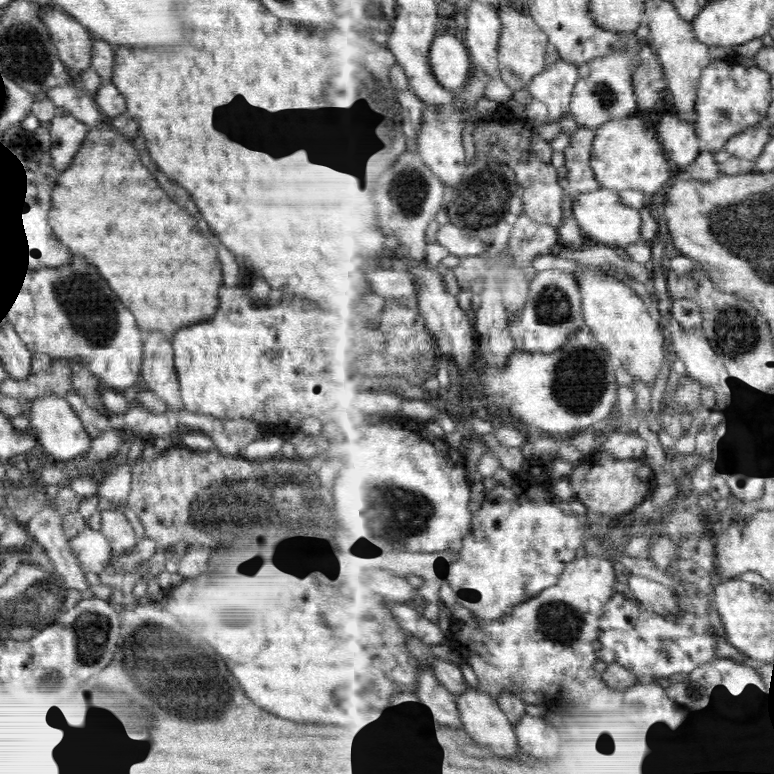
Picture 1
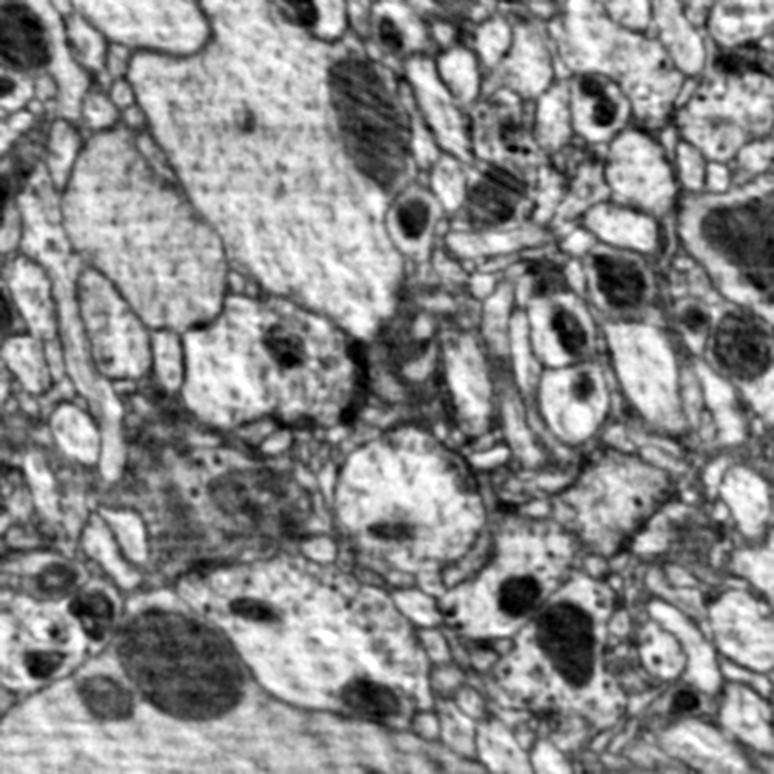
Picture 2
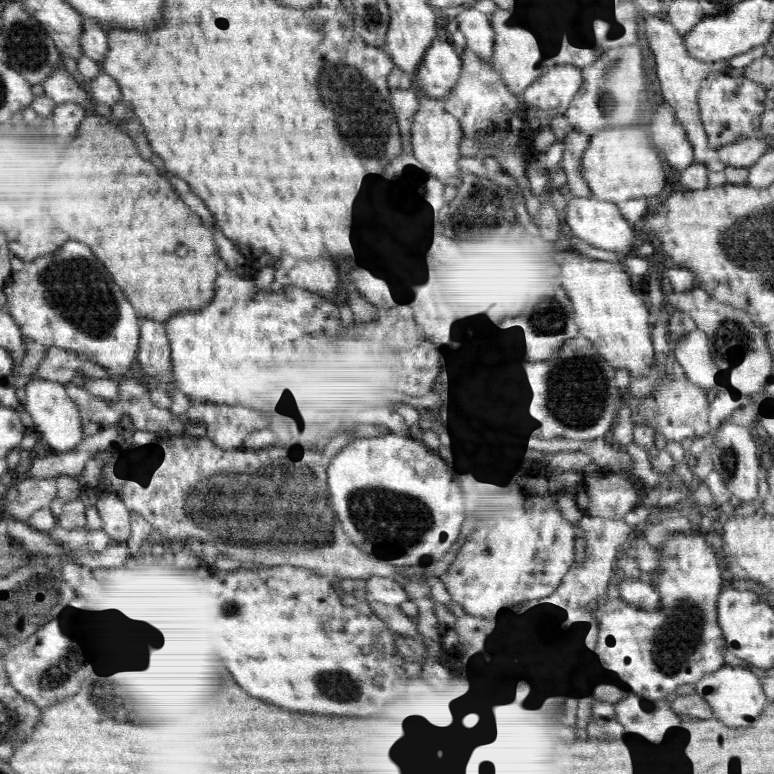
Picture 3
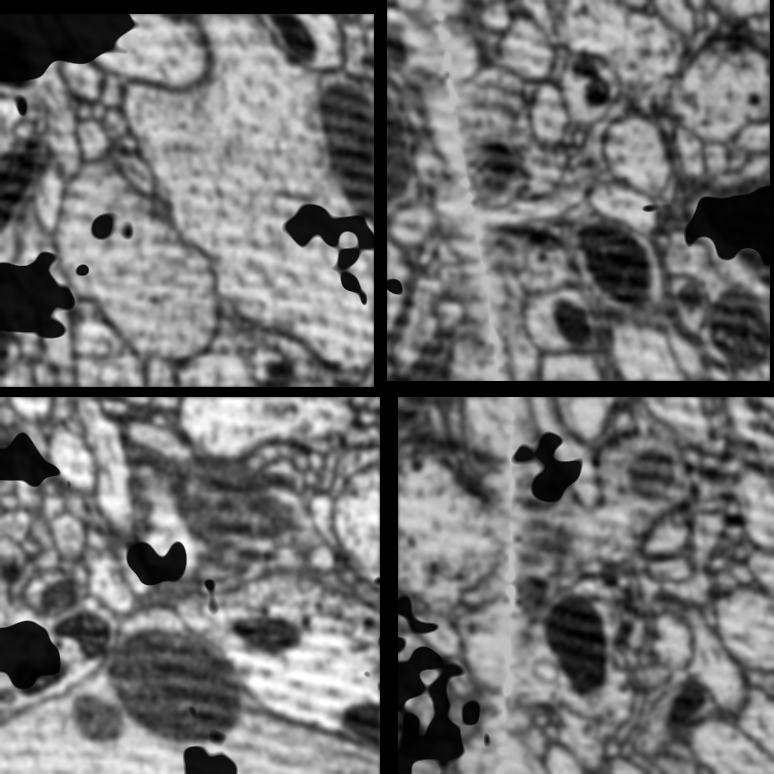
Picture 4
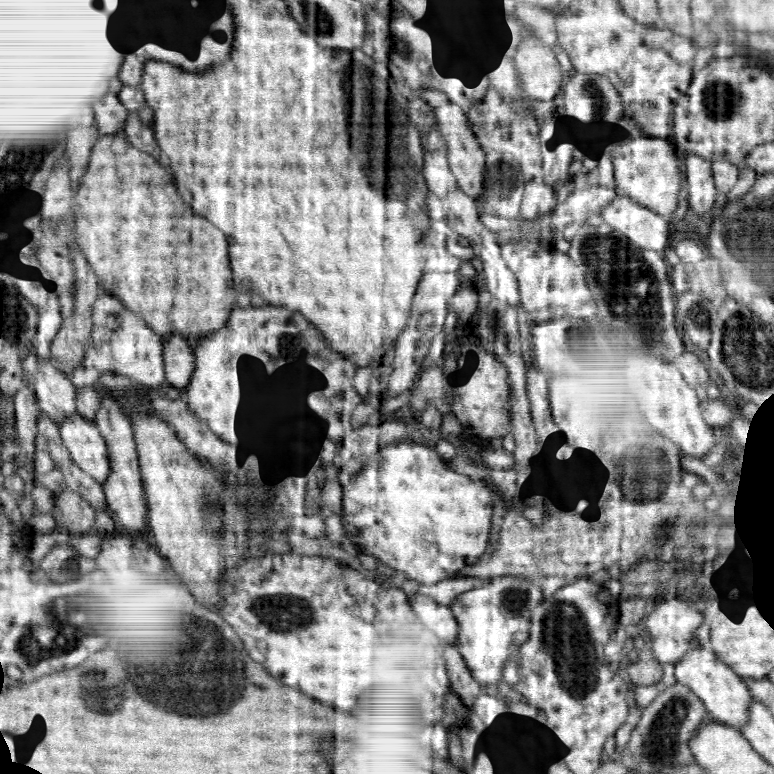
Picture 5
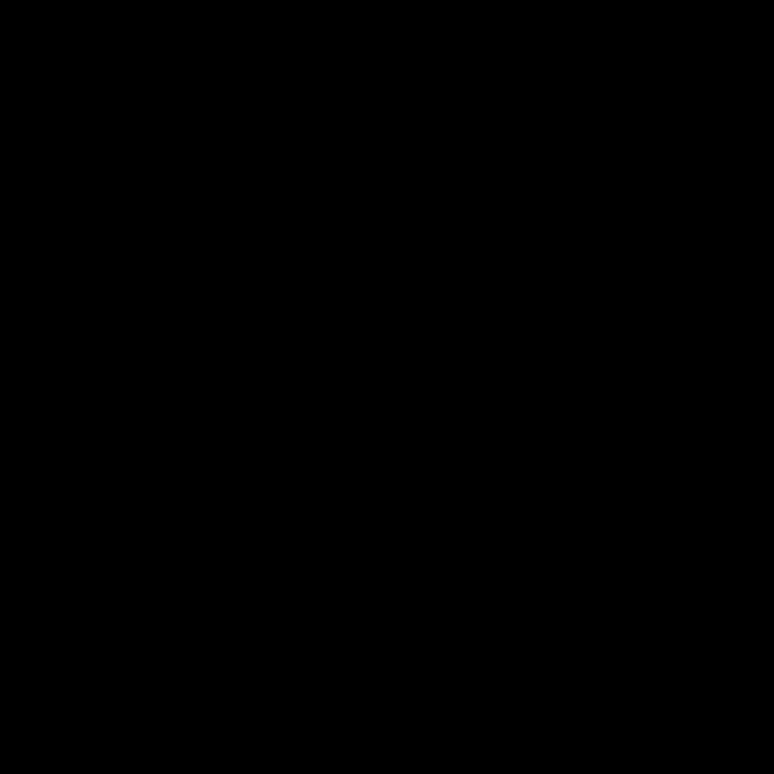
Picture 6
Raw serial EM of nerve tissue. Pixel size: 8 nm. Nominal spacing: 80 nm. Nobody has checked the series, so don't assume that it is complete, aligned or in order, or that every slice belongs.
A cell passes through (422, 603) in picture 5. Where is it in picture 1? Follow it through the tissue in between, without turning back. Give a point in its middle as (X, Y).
(396, 588)

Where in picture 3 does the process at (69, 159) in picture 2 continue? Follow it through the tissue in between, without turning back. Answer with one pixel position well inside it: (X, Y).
(67, 117)

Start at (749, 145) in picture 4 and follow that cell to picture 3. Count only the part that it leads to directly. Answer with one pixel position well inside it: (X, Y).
(745, 153)

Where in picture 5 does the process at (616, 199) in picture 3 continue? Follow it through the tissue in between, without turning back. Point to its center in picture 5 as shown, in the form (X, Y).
(650, 170)

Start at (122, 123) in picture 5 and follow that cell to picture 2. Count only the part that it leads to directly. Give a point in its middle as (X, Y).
(100, 112)

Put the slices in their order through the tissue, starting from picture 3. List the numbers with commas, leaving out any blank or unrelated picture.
3, 1, 2, 4, 5

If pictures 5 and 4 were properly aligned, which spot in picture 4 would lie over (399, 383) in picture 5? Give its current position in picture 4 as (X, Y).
(410, 405)

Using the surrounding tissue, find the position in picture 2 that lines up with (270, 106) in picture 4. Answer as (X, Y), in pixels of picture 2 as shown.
(282, 80)

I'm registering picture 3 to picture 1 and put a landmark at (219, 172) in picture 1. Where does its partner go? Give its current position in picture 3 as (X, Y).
(219, 162)

